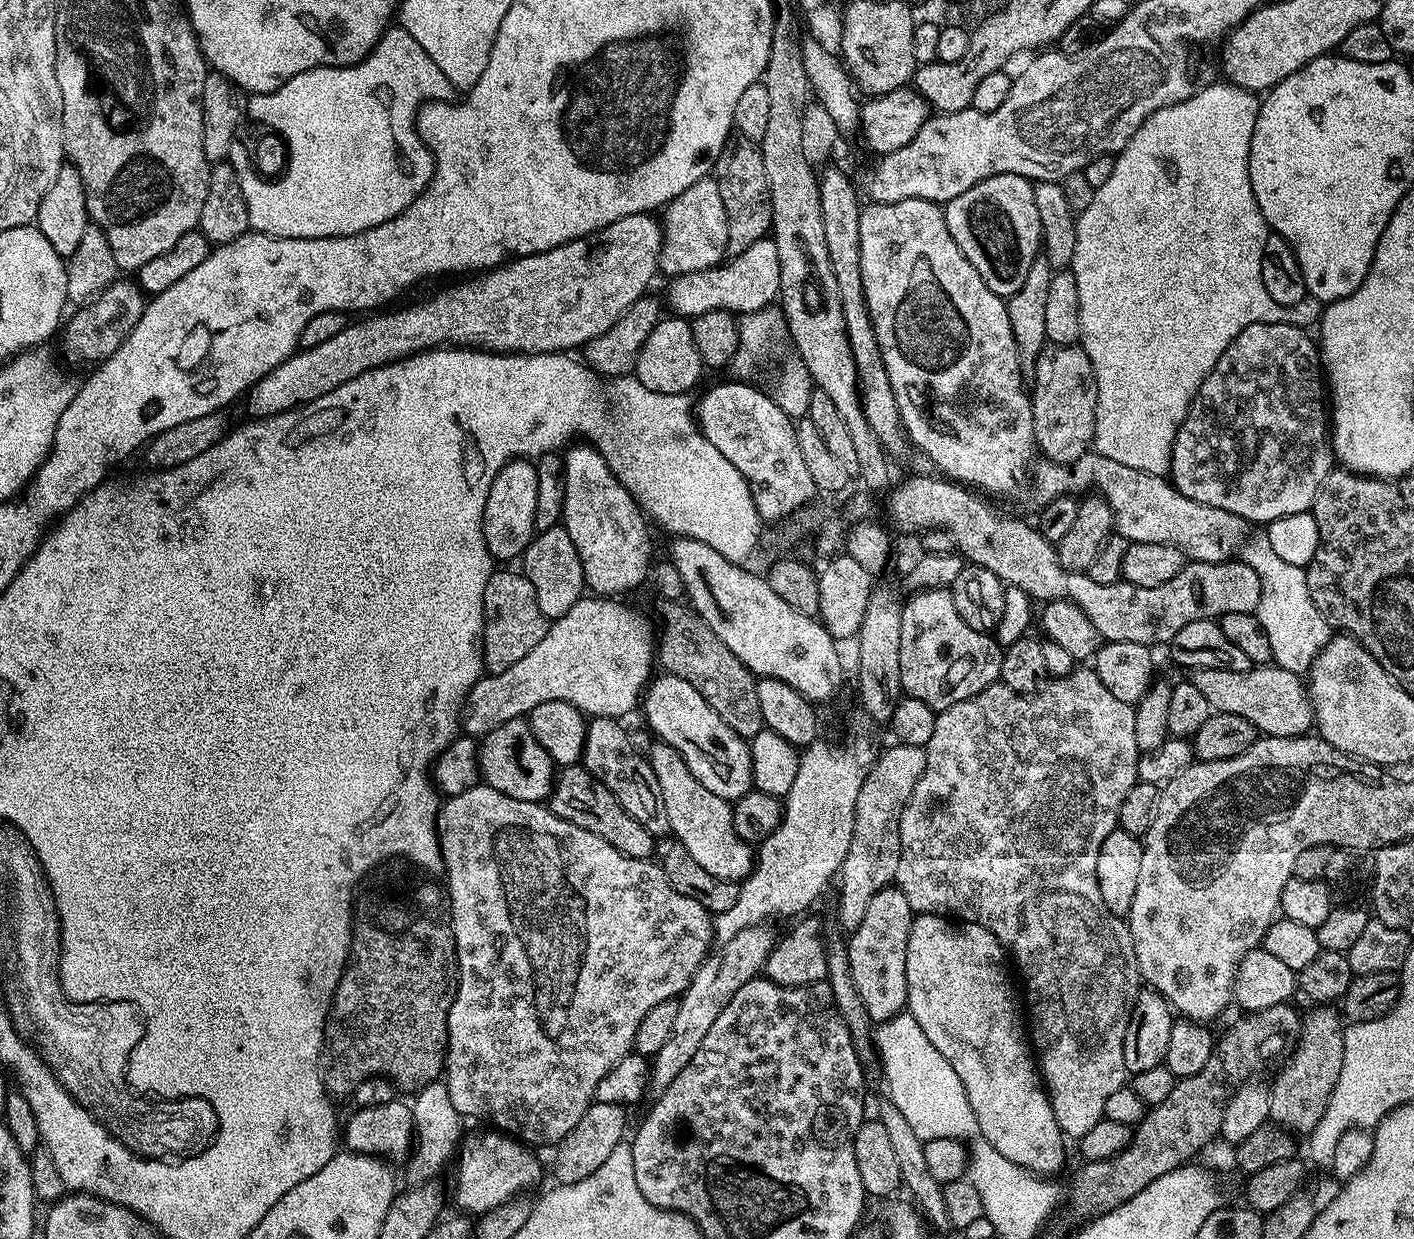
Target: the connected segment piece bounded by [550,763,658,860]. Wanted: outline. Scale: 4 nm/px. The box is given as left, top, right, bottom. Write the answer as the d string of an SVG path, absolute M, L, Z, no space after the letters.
M583 763L565 764L557 771L552 786L550 807L558 818L562 818L574 826L582 826L582 830L590 830L590 834L598 834L598 838L606 838L606 842L610 842L610 846L614 846L614 850L618 850L630 858L649 859L653 855L651 852L658 844L657 837L652 836L650 830L646 830L646 826L642 826L642 822L638 822L638 818L626 814L626 810L622 810L618 798L614 798L614 794L610 794L608 787L599 778L586 771Z

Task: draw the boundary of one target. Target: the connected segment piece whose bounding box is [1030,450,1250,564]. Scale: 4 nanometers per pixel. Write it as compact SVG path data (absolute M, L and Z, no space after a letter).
M1095 450L1083 452L1069 465L1046 459L1041 459L1039 463L1035 465L1030 484L1036 487L1040 502L1069 494L1088 494L1095 490L1108 501L1115 535L1133 544L1158 542L1162 546L1178 546L1189 561L1223 564L1241 551L1250 535L1249 521L1238 518L1238 514L1194 502L1192 498L1177 492L1171 479L1122 466L1122 462L1114 462L1114 458L1101 456Z

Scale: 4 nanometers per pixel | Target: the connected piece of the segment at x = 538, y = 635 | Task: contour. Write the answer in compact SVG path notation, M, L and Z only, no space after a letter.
M493 571L490 582L486 582L486 594L484 595L484 667L491 674L502 674L502 670L510 670L514 662L526 658L548 629L549 620L544 617L542 610L538 610L538 598L534 594L534 586L524 577L523 571L500 572Z

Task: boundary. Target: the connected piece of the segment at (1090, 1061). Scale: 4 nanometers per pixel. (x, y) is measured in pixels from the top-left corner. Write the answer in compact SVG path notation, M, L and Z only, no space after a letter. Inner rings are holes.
M1080 666L1066 676L1049 679L1031 694L1015 692L1003 682L997 682L954 706L937 711L934 734L930 734L930 742L924 748L926 770L922 770L922 778L918 778L908 804L900 815L900 857L895 879L902 894L906 894L906 902L910 902L913 913L932 912L935 916L982 926L997 936L1010 956L1016 959L1016 968L1024 979L1025 992L1023 988L1022 996L1030 1021L1030 1044L1038 1061L1038 1071L1048 1093L1048 1101L1054 1110L1054 1118L1068 1138L1079 1138L1092 1127L1098 1126L1098 1122L1104 1119L1110 1094L1125 1087L1130 1076L1124 1057L1126 1026L1130 1026L1134 1002L1142 991L1140 967L1127 919L1110 914L1110 910L1106 910L1106 902L1102 902L1102 890L1098 890L1098 850L1102 850L1106 834L1117 831L1122 798L1126 798L1126 794L1130 794L1138 782L1136 761L1142 753L1138 742L1134 742L1136 710L1131 704L1118 702L1118 698L1114 698L1114 694L1102 686L1095 670L1084 667L1088 666Z

